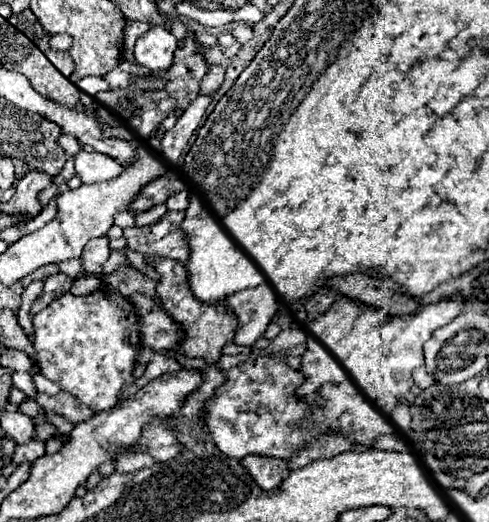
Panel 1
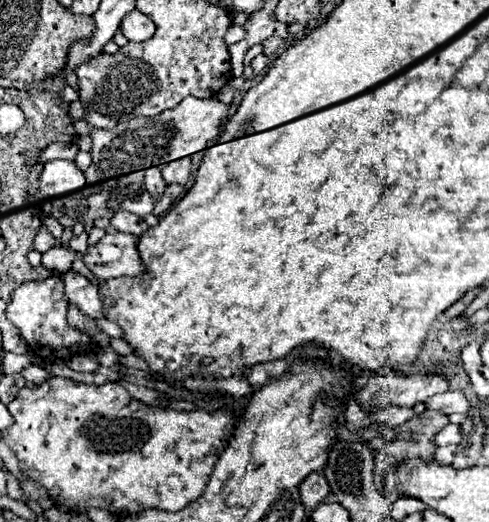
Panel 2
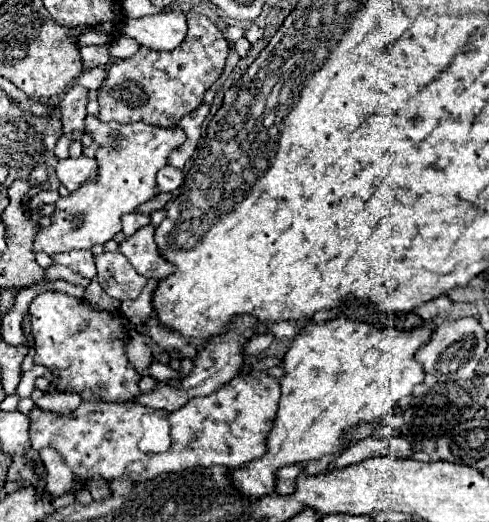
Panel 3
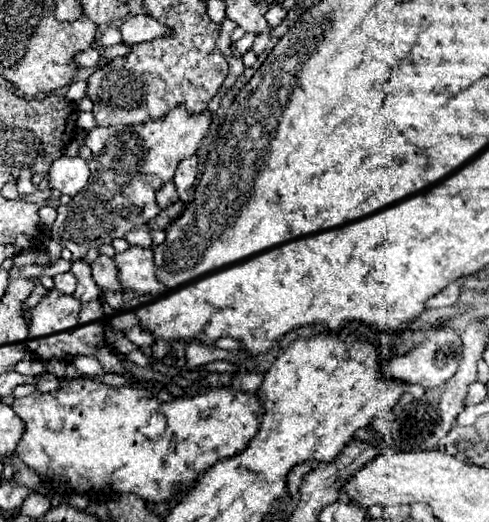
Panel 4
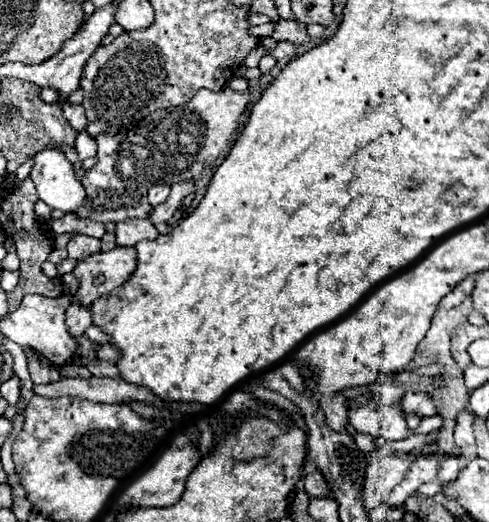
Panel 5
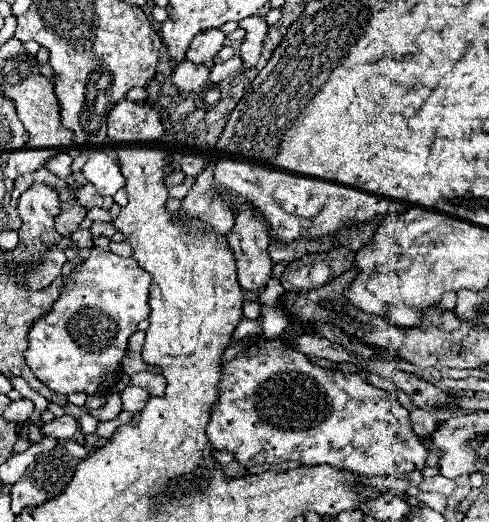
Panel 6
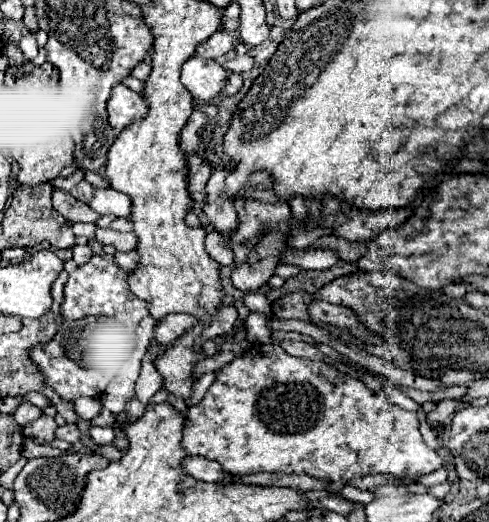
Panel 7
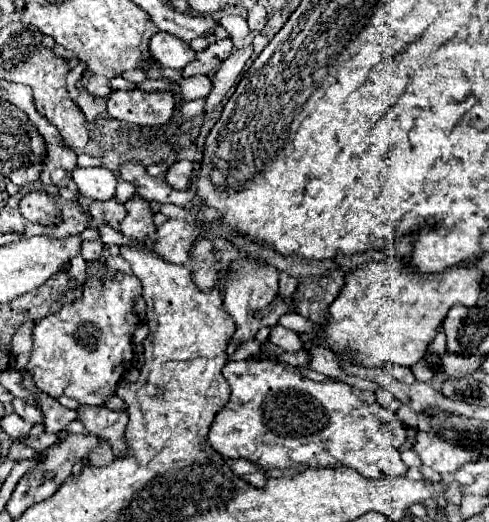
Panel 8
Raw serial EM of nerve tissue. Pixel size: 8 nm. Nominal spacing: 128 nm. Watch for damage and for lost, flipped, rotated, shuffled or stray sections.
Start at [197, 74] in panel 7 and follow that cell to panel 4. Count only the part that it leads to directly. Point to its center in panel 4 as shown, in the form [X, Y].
[137, 30]

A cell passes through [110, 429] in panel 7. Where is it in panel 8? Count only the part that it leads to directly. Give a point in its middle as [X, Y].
[57, 417]

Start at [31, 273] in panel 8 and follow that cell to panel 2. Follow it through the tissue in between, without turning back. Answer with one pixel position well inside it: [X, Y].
[125, 159]

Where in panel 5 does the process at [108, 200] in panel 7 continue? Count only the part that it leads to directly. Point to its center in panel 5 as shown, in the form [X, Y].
[53, 174]

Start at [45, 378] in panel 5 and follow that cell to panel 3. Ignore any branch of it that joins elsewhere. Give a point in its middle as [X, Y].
[54, 402]

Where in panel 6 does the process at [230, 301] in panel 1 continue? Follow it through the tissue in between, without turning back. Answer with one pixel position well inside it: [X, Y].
[250, 241]

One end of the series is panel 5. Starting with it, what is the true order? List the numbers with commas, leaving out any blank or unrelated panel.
5, 2, 4, 3, 1, 8, 6, 7

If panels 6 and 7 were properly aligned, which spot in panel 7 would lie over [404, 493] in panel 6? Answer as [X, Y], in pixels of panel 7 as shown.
[403, 499]

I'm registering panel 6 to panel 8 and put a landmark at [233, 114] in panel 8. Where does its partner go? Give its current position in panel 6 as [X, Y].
[231, 130]

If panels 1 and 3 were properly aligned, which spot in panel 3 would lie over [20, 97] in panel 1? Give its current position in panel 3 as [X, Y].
[16, 101]

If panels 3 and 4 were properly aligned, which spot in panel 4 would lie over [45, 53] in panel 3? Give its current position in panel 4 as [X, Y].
[47, 57]

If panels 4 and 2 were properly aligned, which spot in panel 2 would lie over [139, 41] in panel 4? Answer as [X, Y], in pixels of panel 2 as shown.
[141, 45]

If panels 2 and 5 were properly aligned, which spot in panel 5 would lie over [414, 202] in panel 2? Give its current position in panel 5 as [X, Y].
[428, 222]

